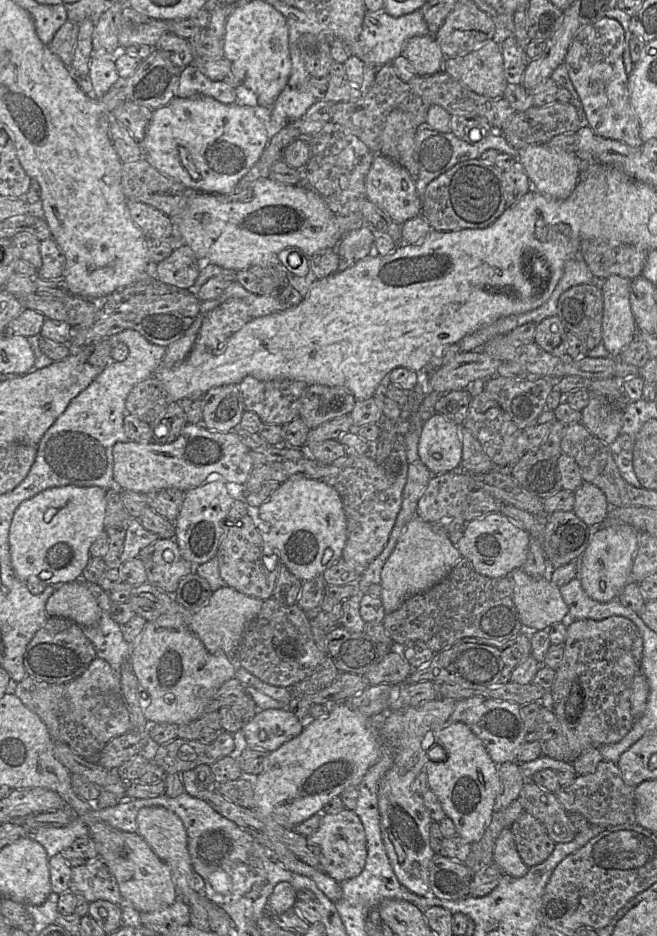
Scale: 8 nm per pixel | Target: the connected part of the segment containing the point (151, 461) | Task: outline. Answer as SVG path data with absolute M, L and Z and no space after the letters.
M188 422L183 427L180 436L171 443L139 443L135 441L116 443L112 451L113 478L122 490L143 494L166 488L177 488L186 492L216 479L221 479L225 483L232 482L244 485L254 468L249 451L234 431L216 432Z

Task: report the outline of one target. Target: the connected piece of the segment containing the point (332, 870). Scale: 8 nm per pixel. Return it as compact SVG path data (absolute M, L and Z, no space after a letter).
M344 808L335 814L322 813L318 829L306 839L311 850L319 856L325 873L338 883L357 877L365 867L367 838L361 819L354 810Z

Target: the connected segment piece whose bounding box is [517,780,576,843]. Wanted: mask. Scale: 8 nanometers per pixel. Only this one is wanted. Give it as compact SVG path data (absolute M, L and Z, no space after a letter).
M526 780L517 799L524 811L532 814L545 826L548 835L555 843L573 840L576 831L555 793L542 789L532 780Z

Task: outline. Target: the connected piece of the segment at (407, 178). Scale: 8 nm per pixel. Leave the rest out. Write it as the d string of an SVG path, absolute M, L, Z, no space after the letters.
M378 153L366 176L366 198L403 224L422 211L415 183L406 168Z

